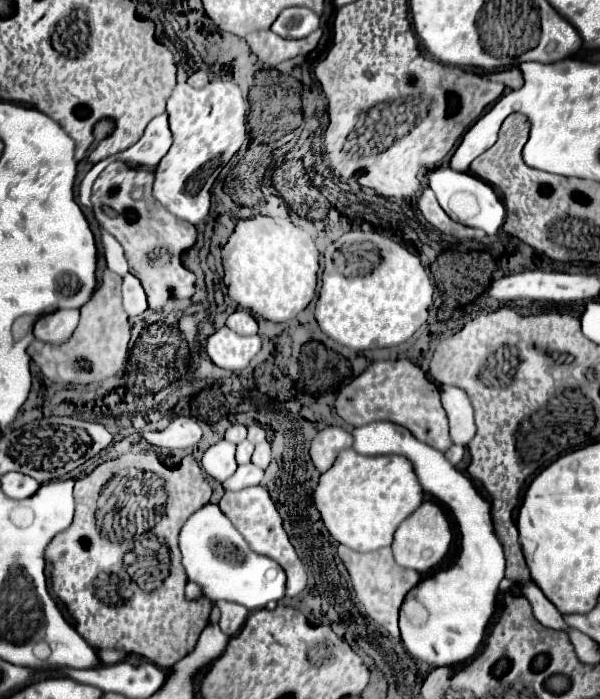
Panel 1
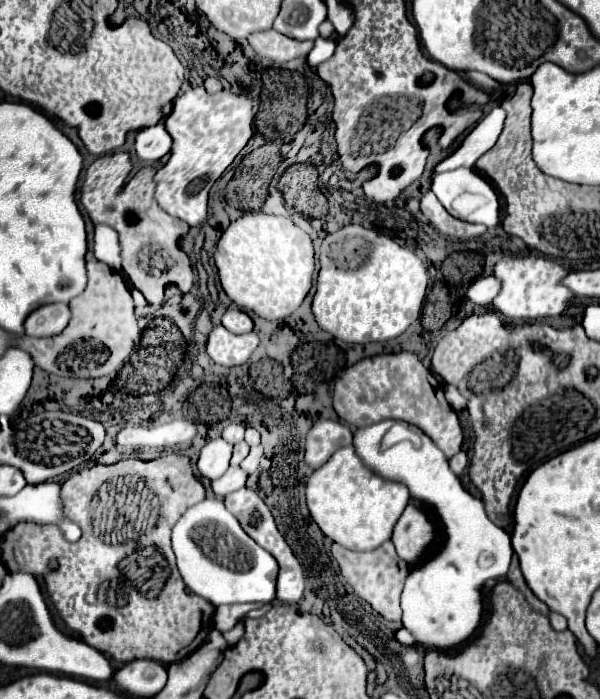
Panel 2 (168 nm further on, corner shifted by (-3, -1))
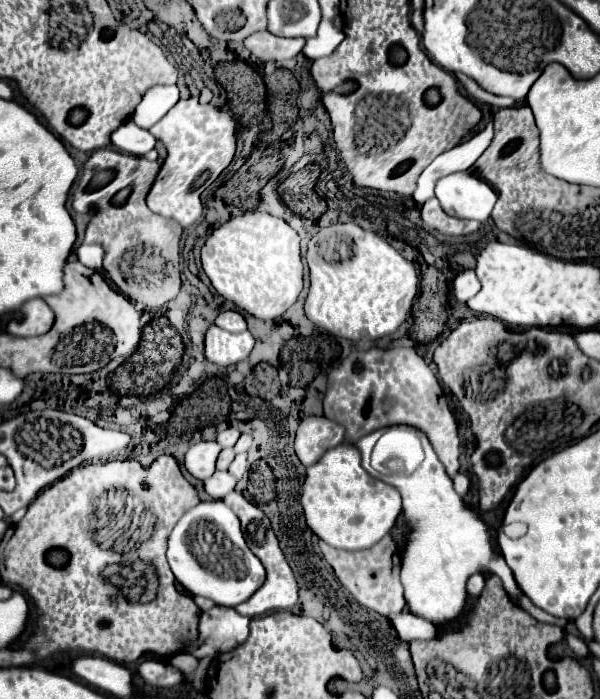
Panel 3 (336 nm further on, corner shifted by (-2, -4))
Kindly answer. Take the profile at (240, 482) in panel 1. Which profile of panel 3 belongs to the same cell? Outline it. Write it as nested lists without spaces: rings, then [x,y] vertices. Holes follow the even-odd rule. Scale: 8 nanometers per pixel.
[[[215,472],[211,478],[207,478],[205,482],[205,492],[213,498],[213,500],[219,500],[223,498],[225,494],[229,494],[235,484],[237,484],[237,478],[231,476],[229,472]]]

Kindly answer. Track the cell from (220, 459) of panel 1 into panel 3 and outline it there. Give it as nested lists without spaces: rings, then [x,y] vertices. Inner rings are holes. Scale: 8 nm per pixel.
[[[197,442],[193,444],[185,454],[185,468],[191,476],[205,480],[215,472],[215,462],[221,452],[221,446],[217,442]]]

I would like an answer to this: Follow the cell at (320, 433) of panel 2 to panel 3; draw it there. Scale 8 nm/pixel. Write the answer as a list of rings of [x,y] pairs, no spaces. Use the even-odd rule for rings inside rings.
[[[305,416],[295,432],[295,454],[303,466],[315,464],[323,452],[343,442],[345,430],[325,416]]]

